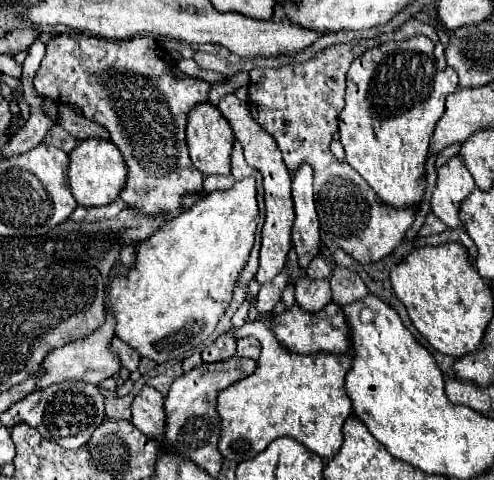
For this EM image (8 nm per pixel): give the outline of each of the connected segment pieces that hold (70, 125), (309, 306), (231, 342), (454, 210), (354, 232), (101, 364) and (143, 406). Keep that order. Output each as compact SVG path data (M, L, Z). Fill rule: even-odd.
M58 104L58 124L64 126L76 140L84 140L90 136L108 138L106 128L102 128L100 124L94 124L88 118L84 118L82 114L74 112L74 108L70 108L68 104Z
M308 276L296 278L296 302L306 312L318 312L332 300L328 280L314 280Z
M230 334L218 336L210 346L204 348L202 360L204 362L220 362L236 356L236 340Z
M452 158L438 170L438 184L432 194L432 212L448 226L448 228L464 228L460 218L460 202L464 202L476 184L470 172L460 164L458 158Z
M378 38L348 42L342 46L336 44L316 52L302 64L254 68L250 70L248 86L248 110L252 118L274 136L288 170L294 172L302 162L308 162L314 168L316 212L322 224L322 238L354 256L360 264L378 262L400 246L418 210L412 206L394 208L382 202L368 182L348 166L348 162L336 160L330 152L332 136L338 132L338 116L344 108L346 72L354 58L374 44L380 44Z
M106 314L104 328L100 328L100 332L94 332L94 336L90 336L88 340L82 340L80 344L66 344L64 348L52 350L42 362L44 372L36 378L36 390L44 390L52 384L66 382L66 380L80 380L80 382L100 384L104 378L110 378L110 376L118 374L120 360L116 360L116 356L112 356L112 350L108 348L108 340L112 340L112 336L114 336L112 316Z
M144 386L134 398L132 424L146 436L160 440L160 432L164 432L164 396L152 386Z

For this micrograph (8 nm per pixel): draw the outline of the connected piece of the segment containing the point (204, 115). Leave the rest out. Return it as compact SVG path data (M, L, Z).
M204 102L200 106L194 106L188 112L188 122L186 122L186 142L190 150L190 158L196 164L196 168L210 176L210 174L230 174L230 154L232 154L232 144L234 144L234 134L230 124L224 120L220 110L212 106L210 102Z

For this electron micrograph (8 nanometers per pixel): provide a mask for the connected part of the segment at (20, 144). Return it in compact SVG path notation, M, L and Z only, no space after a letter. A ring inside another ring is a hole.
M32 84L24 86L24 100L30 106L30 118L28 118L26 126L12 136L8 148L4 150L6 156L10 156L12 152L26 152L28 148L34 148L36 144L40 144L44 140L44 136L48 134L48 130L56 124L56 120L52 120L44 112L44 108L42 108L44 100L34 92Z

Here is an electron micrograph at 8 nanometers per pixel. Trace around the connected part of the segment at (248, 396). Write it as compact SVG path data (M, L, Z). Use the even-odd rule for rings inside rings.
M254 320L228 330L236 339L254 336L262 344L262 356L254 374L222 390L216 400L220 416L218 450L224 460L244 462L260 454L276 438L294 438L320 458L330 460L342 446L342 424L352 414L352 402L344 390L344 376L352 358L348 354L302 356L286 352L274 338L270 322Z

